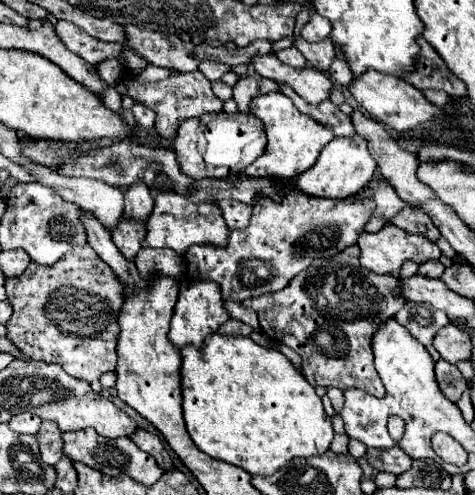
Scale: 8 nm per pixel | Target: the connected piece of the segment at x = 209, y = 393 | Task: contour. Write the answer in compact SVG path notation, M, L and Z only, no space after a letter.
M212 334L202 348L188 346L182 352L182 408L186 430L194 444L216 460L240 466L252 476L272 476L288 460L324 454L334 438L332 420L326 416L320 396L308 384L304 374L282 354L272 348L254 344L250 338L226 338Z

